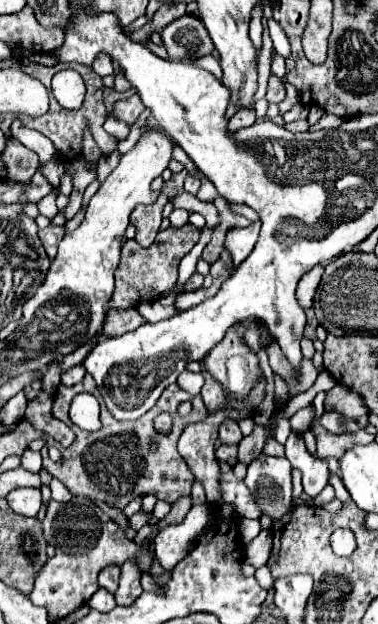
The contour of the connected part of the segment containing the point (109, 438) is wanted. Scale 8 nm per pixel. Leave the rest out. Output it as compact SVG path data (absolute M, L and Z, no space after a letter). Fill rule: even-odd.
M85 375L85 379L77 385L73 385L71 389L67 387L59 387L55 403L53 403L53 413L57 419L61 421L71 421L69 419L69 407L73 401L73 395L79 393L91 393L99 399L101 403L101 423L103 427L99 431L83 431L77 425L71 425L71 429L75 431L77 439L71 447L67 449L59 449L61 451L61 459L59 461L51 461L49 457L49 447L57 445L57 441L47 439L47 445L43 447L43 467L57 477L69 491L71 495L83 495L89 497L93 501L105 501L109 507L119 507L123 509L131 499L139 497L139 495L147 495L147 493L157 493L159 499L165 499L169 503L179 501L181 497L191 495L191 485L193 485L193 473L189 471L187 463L183 461L183 457L177 451L177 439L183 433L183 429L195 421L203 421L207 417L207 407L201 399L201 395L189 395L187 391L183 391L177 383L169 385L159 401L155 403L153 409L149 409L143 417L139 417L137 421L117 421L107 407L103 405L103 397L99 395L99 389L95 385L95 381L91 377ZM189 399L193 403L193 413L189 419L183 419L177 413L177 405L181 401ZM159 413L173 413L173 427L169 433L159 433L153 425L153 419ZM155 439L159 449L151 455L147 455L147 441Z

